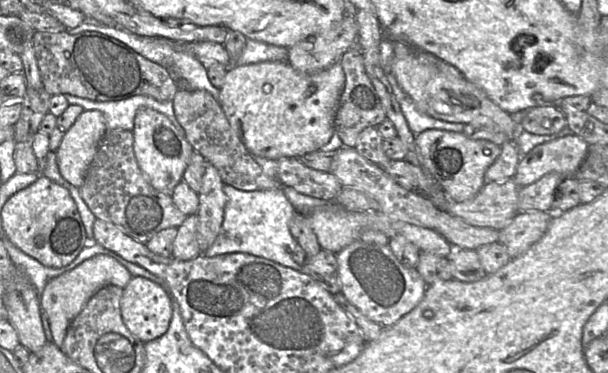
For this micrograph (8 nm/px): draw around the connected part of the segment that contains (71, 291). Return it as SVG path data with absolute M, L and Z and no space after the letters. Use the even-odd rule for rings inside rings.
M97 254L74 269L50 279L40 295L40 304L47 314L53 342L61 347L69 324L99 289L106 285L124 288L131 278L130 272L117 259L106 254Z

